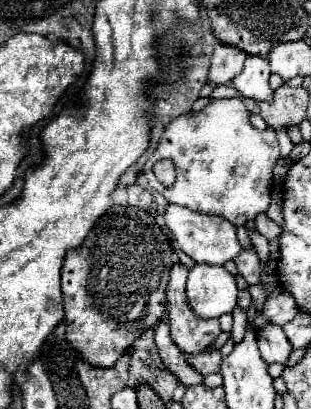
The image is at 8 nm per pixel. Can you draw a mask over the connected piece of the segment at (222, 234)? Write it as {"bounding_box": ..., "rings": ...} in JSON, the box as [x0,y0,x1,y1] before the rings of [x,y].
{"bounding_box":[165,203,241,265],"rings":[[[169,203],[167,209],[165,209],[165,223],[167,223],[169,231],[173,233],[179,249],[183,253],[187,253],[195,263],[223,265],[225,261],[235,259],[235,255],[241,251],[241,245],[235,237],[235,227],[225,217],[205,215],[205,213]]]}

